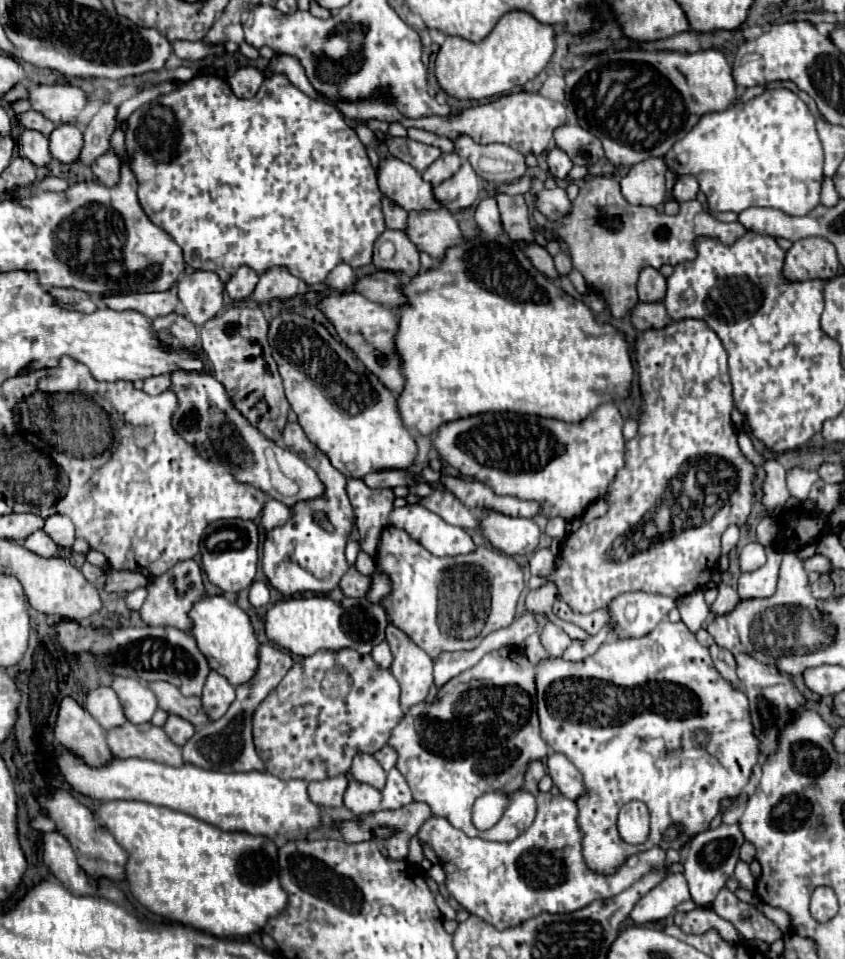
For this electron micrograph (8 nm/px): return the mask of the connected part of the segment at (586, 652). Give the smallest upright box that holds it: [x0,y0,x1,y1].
[566,626,612,661]

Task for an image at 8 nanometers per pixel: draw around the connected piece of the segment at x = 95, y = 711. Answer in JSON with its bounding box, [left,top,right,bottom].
[84,688,126,730]

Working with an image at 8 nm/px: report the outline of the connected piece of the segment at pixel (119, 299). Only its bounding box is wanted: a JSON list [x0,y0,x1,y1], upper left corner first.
[102,292,178,320]

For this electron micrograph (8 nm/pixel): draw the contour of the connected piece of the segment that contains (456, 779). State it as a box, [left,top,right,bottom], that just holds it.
[392,646,550,842]

